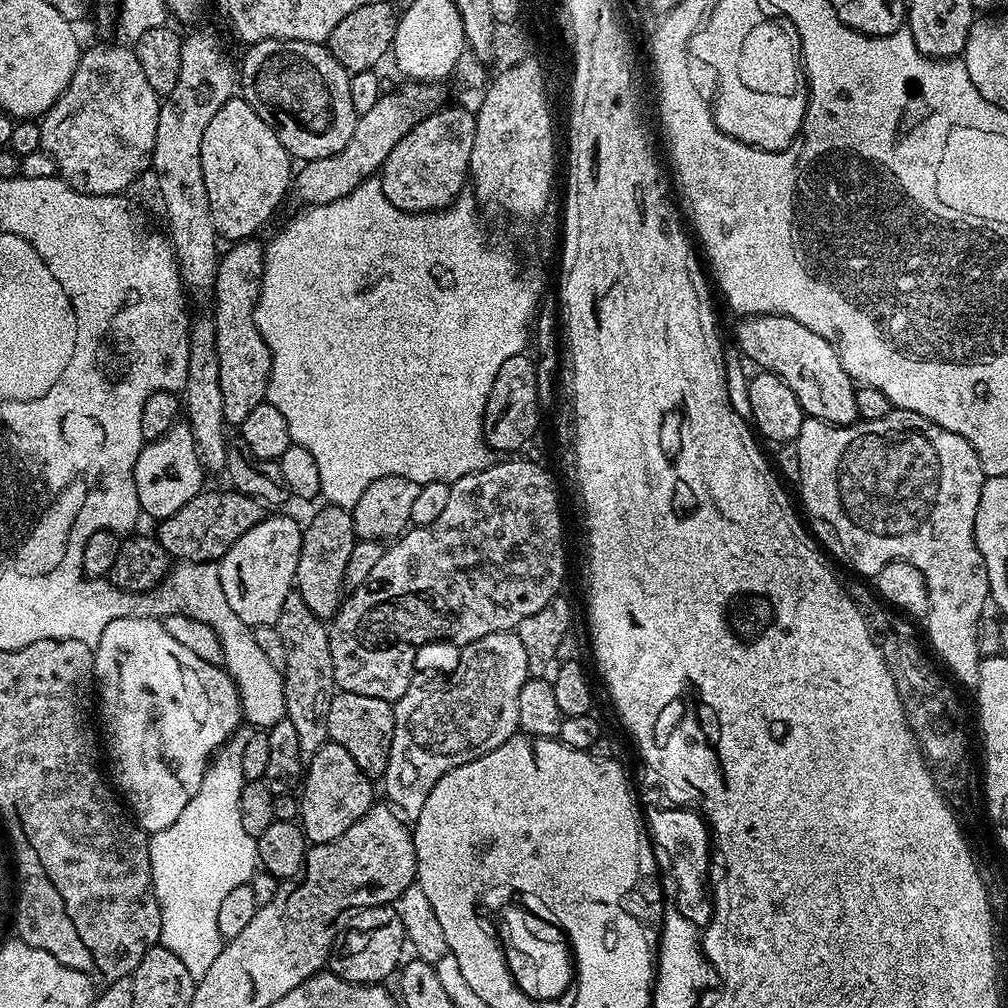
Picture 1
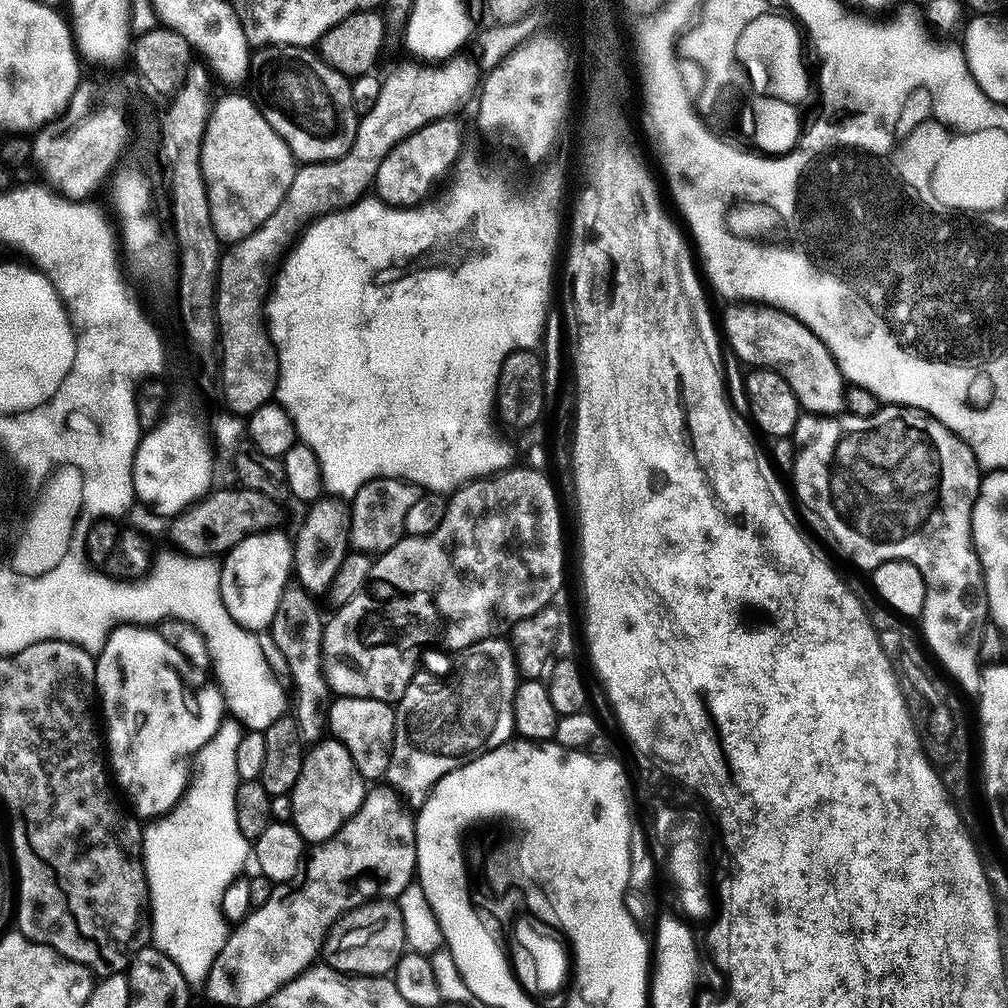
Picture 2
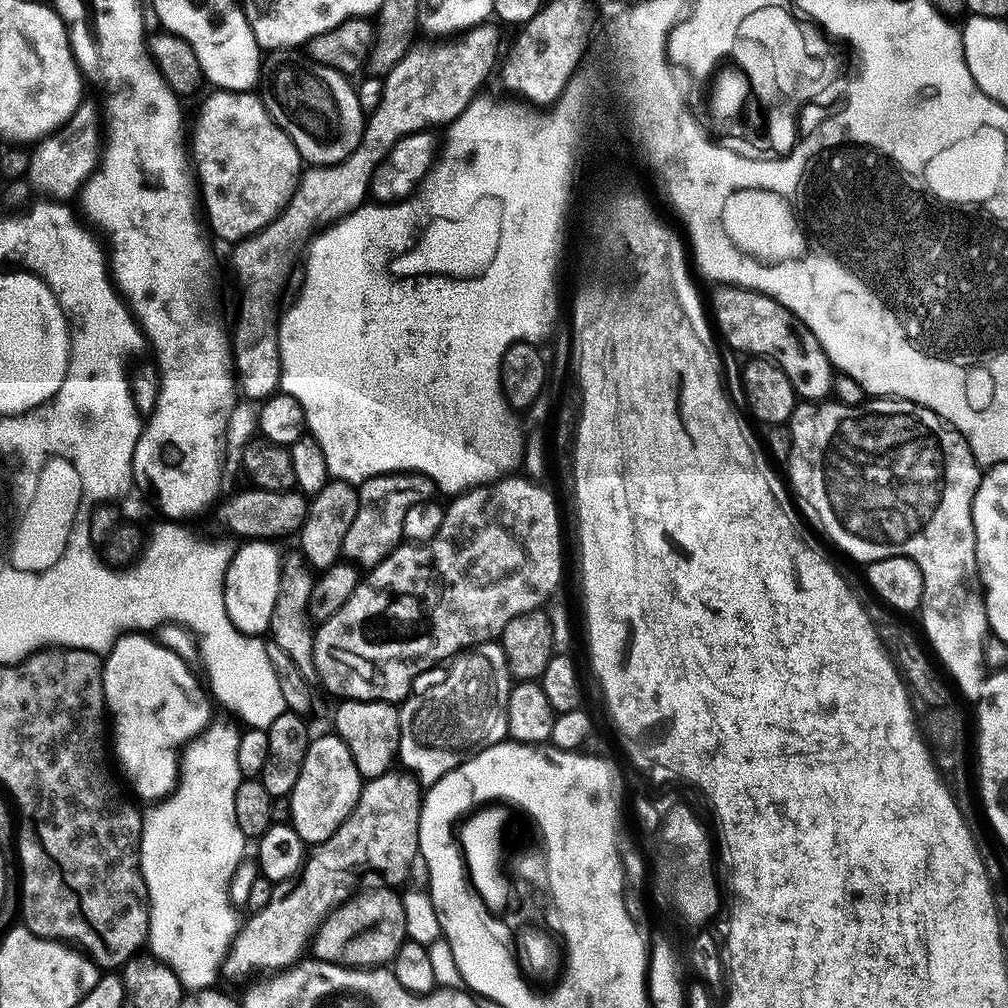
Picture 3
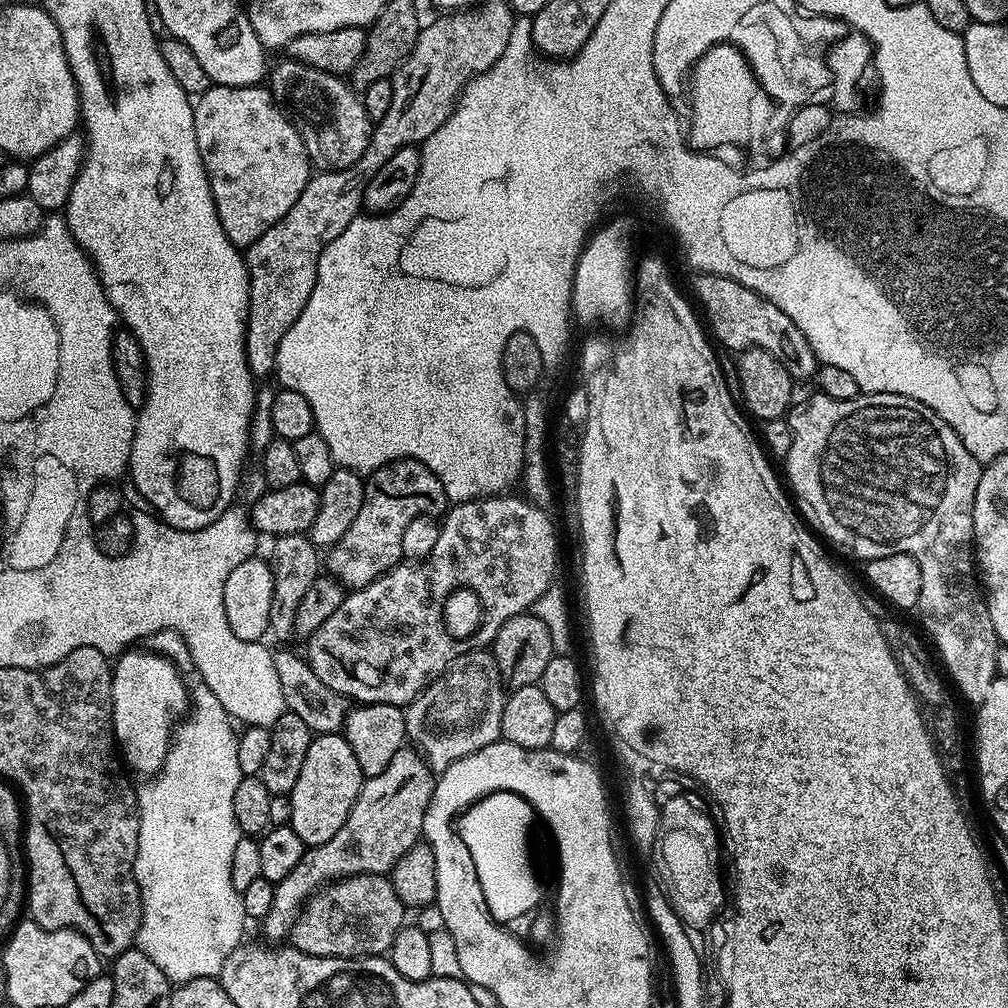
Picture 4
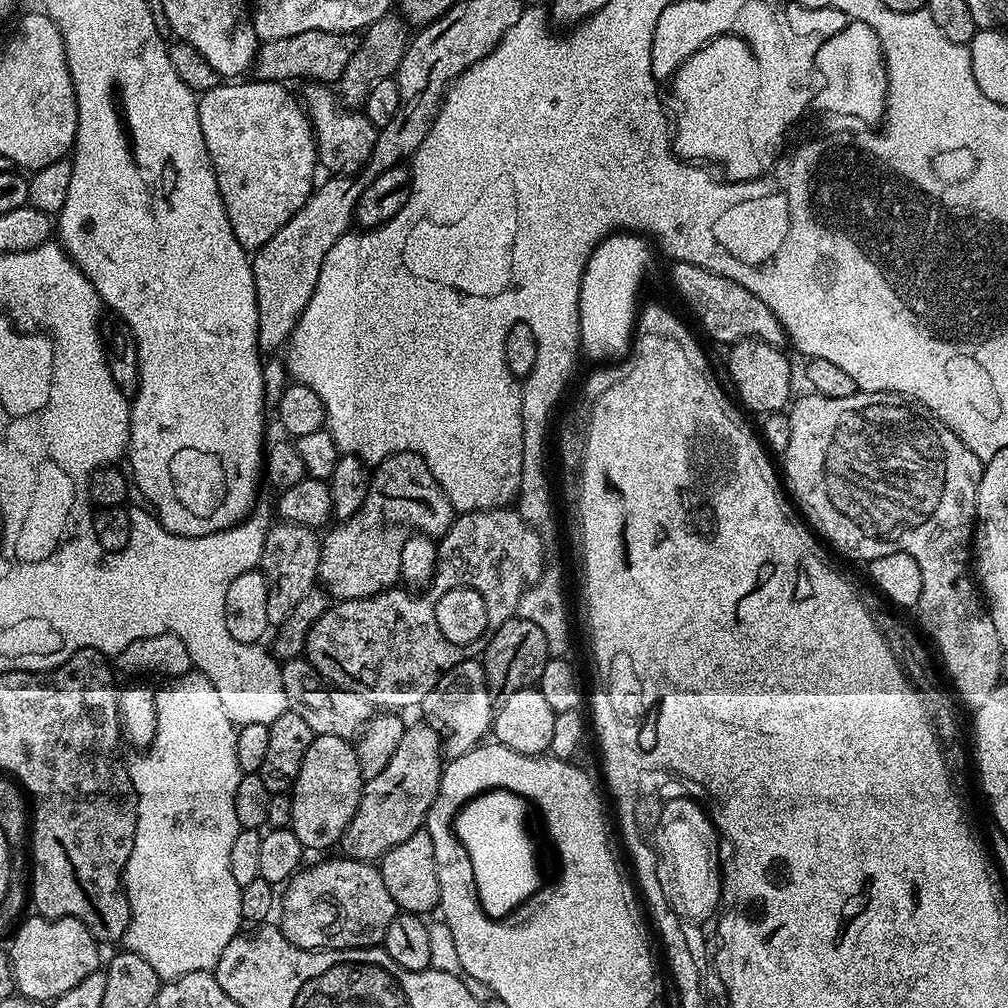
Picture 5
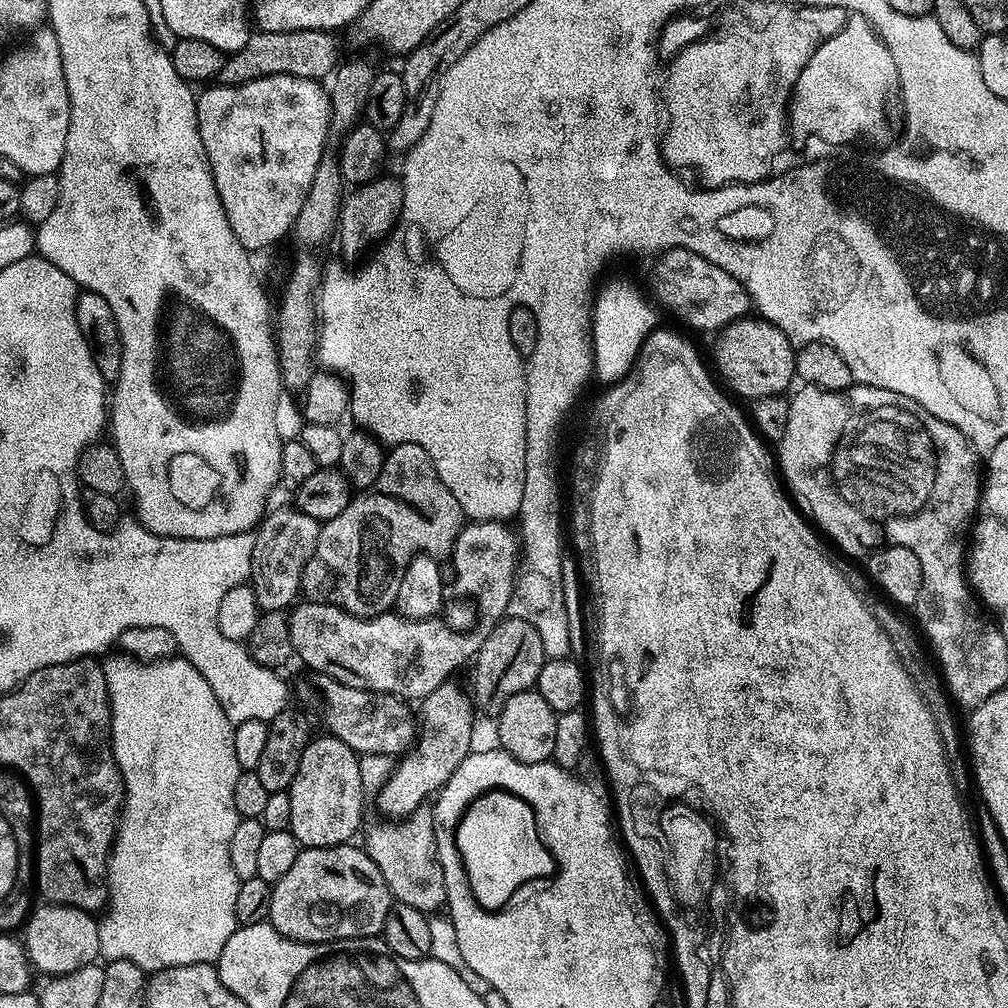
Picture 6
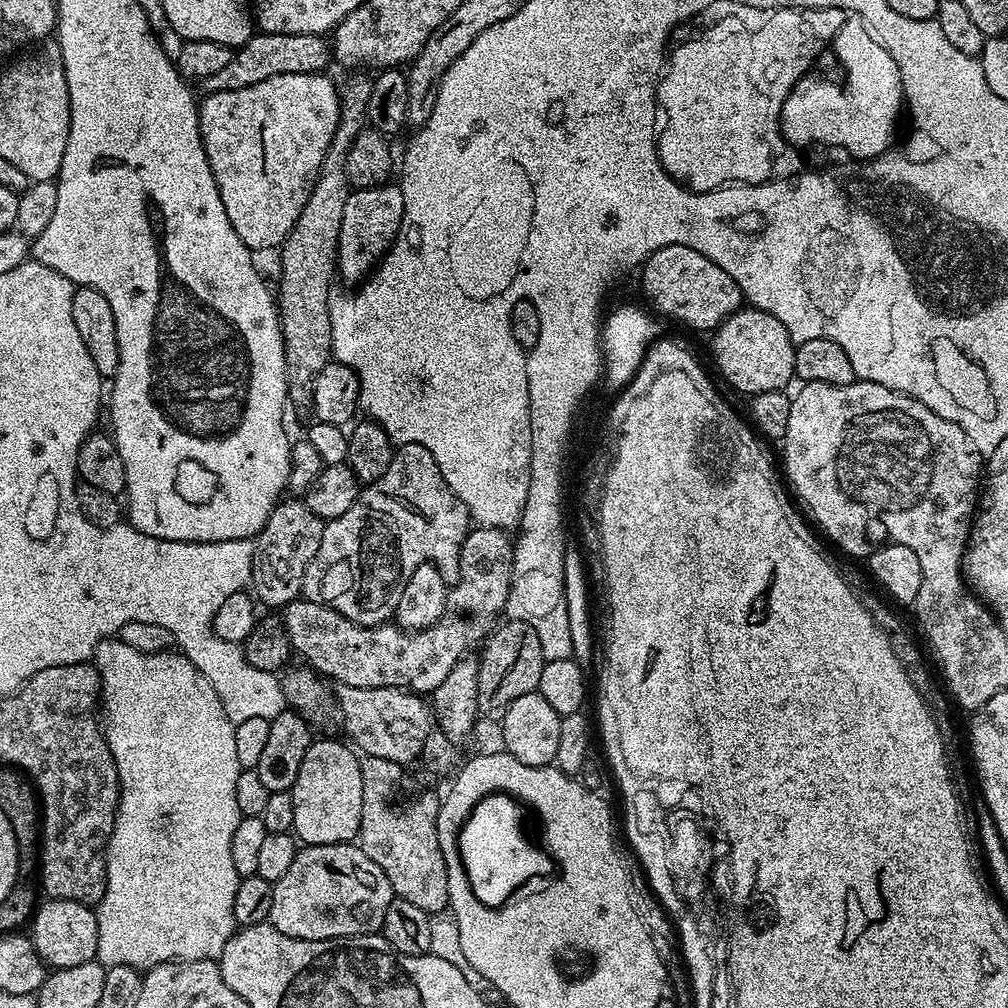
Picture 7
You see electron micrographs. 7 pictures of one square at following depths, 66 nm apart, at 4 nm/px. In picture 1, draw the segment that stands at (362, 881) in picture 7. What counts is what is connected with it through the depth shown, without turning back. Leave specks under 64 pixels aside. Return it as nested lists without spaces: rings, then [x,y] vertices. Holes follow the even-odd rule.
[[[379,904],[373,908],[362,908],[349,915],[347,920],[348,925],[335,933],[327,967],[335,976],[341,976],[351,984],[379,984],[387,981],[387,976],[392,971],[393,975],[401,967],[404,948],[406,952],[402,918],[396,913],[395,907]]]

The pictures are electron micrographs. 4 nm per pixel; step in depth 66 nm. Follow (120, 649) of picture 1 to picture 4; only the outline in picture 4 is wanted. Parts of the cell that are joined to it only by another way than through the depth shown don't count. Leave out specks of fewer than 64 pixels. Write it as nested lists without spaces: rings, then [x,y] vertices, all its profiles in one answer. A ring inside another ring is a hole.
[[[128,650],[115,661],[112,670],[112,730],[122,753],[122,760],[129,769],[137,768],[144,778],[151,778],[160,771],[172,743],[173,732],[186,710],[186,692],[184,696],[185,677],[177,671],[175,665],[166,657],[157,656],[155,652]]]

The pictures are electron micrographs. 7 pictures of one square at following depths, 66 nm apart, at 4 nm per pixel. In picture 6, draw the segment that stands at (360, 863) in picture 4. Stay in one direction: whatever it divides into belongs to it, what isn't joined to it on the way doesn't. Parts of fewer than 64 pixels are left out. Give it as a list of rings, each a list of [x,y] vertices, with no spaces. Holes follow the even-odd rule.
[[[449,682],[438,686],[438,690],[419,701],[420,716],[418,712],[418,731],[415,733],[414,743],[399,757],[390,778],[374,796],[381,814],[392,819],[389,821],[403,821],[414,810],[425,807],[427,800],[424,799],[427,796],[435,797],[439,793],[473,747],[474,708],[469,697],[466,694],[464,697],[463,692],[455,684]]]

